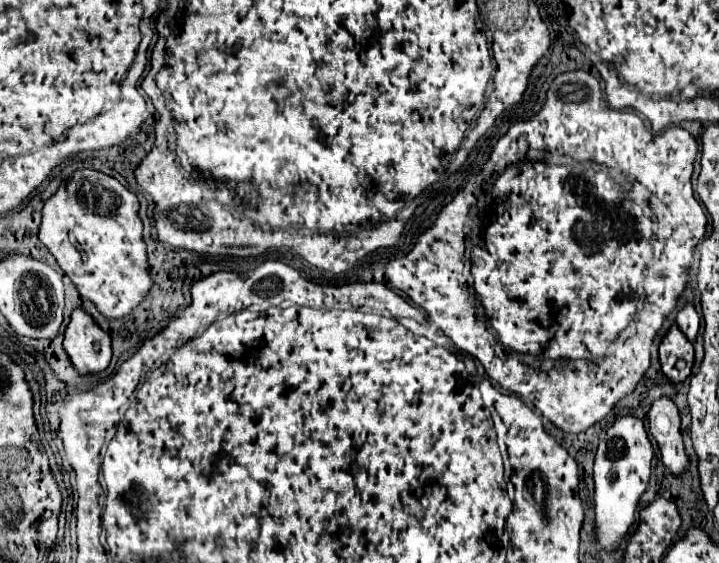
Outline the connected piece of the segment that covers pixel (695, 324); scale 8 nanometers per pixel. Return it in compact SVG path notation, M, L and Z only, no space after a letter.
M686 305L686 307L678 313L676 323L678 323L680 331L684 331L684 335L690 339L690 343L696 343L698 333L700 333L700 317L698 317L694 305Z

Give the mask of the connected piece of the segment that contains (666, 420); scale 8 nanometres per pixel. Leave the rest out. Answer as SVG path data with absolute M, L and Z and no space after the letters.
M662 397L662 399L654 401L654 405L648 413L648 419L650 419L650 433L658 441L664 467L674 477L680 479L684 473L688 473L690 459L688 459L688 455L684 451L684 443L682 443L678 407L668 397Z

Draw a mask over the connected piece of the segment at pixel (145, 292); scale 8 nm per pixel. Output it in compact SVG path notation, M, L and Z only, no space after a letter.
M94 169L76 171L42 209L40 243L54 255L78 293L92 301L106 319L130 315L150 295L154 285L138 209L140 201L134 193L114 177Z

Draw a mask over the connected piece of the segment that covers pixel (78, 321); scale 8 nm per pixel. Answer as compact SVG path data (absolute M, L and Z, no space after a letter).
M76 309L64 331L64 351L78 375L100 373L112 357L110 335L104 333L84 309Z

